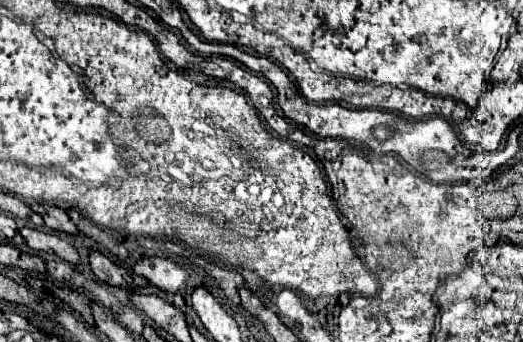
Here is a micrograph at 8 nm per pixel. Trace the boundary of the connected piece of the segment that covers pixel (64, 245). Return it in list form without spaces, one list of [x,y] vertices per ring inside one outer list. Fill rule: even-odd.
[[[22,227],[20,229],[20,235],[24,237],[24,241],[40,251],[40,253],[52,253],[68,263],[78,263],[78,251],[64,239],[52,235],[52,233],[42,233],[42,231],[36,231],[36,229],[30,229],[30,227]]]

